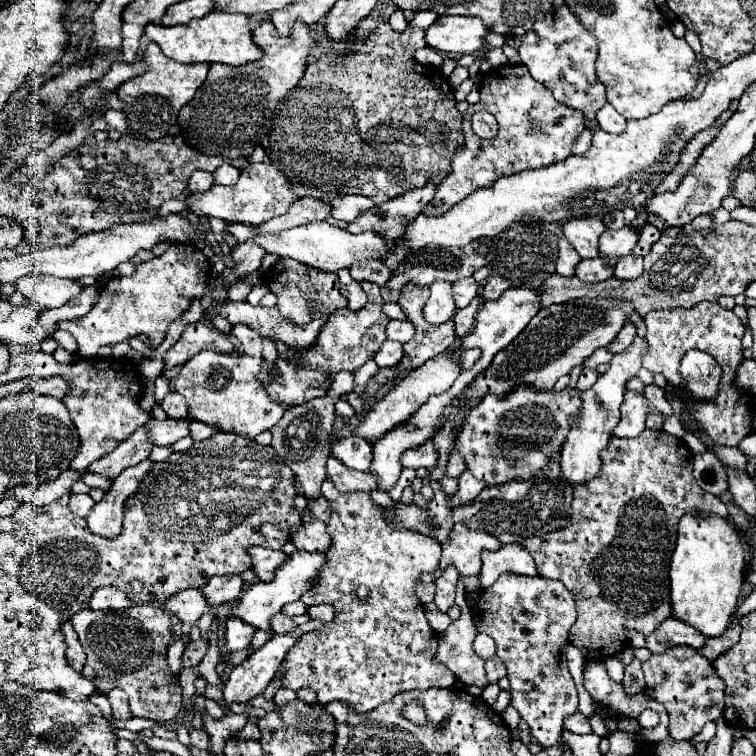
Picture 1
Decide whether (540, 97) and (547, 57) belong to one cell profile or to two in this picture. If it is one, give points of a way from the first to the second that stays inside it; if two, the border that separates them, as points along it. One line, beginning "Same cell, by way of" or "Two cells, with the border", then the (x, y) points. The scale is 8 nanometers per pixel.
Two cells, with the border (521, 63), (527, 66), (534, 80), (541, 82), (548, 90), (551, 90), (551, 93), (558, 102), (563, 102), (566, 106), (578, 110)

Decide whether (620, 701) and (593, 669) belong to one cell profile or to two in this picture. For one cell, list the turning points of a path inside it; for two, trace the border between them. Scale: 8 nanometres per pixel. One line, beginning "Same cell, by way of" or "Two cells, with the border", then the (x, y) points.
Same cell, by way of (606, 699)

